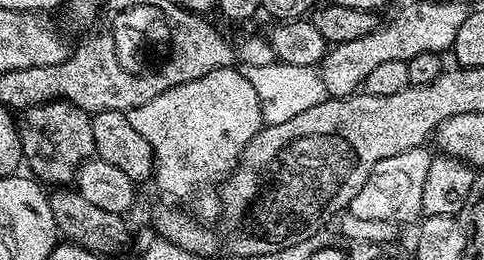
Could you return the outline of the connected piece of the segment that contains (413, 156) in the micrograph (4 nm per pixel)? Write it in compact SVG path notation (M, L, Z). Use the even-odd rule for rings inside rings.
M416 146L375 164L371 176L367 176L367 184L363 184L363 188L359 188L359 196L351 200L348 213L364 220L416 223L422 217L423 184L427 180L427 168L431 168L434 159L434 155L427 151L425 146Z

